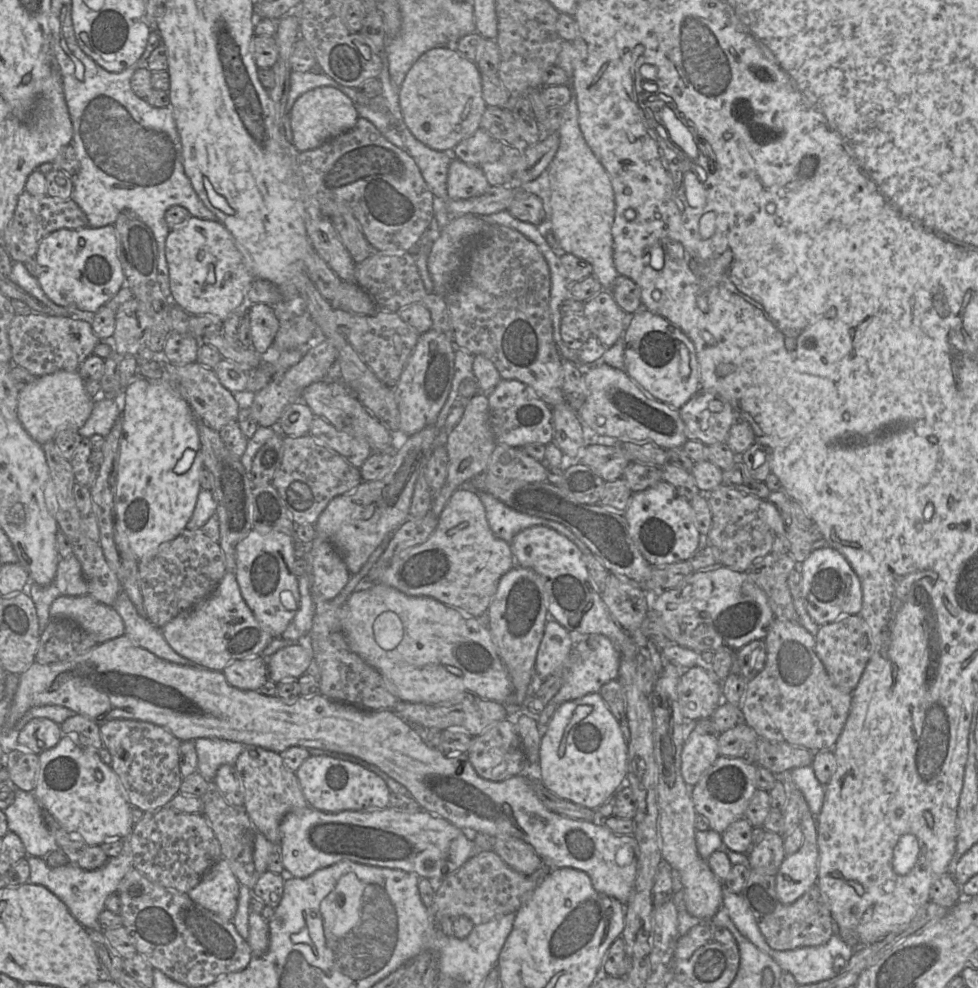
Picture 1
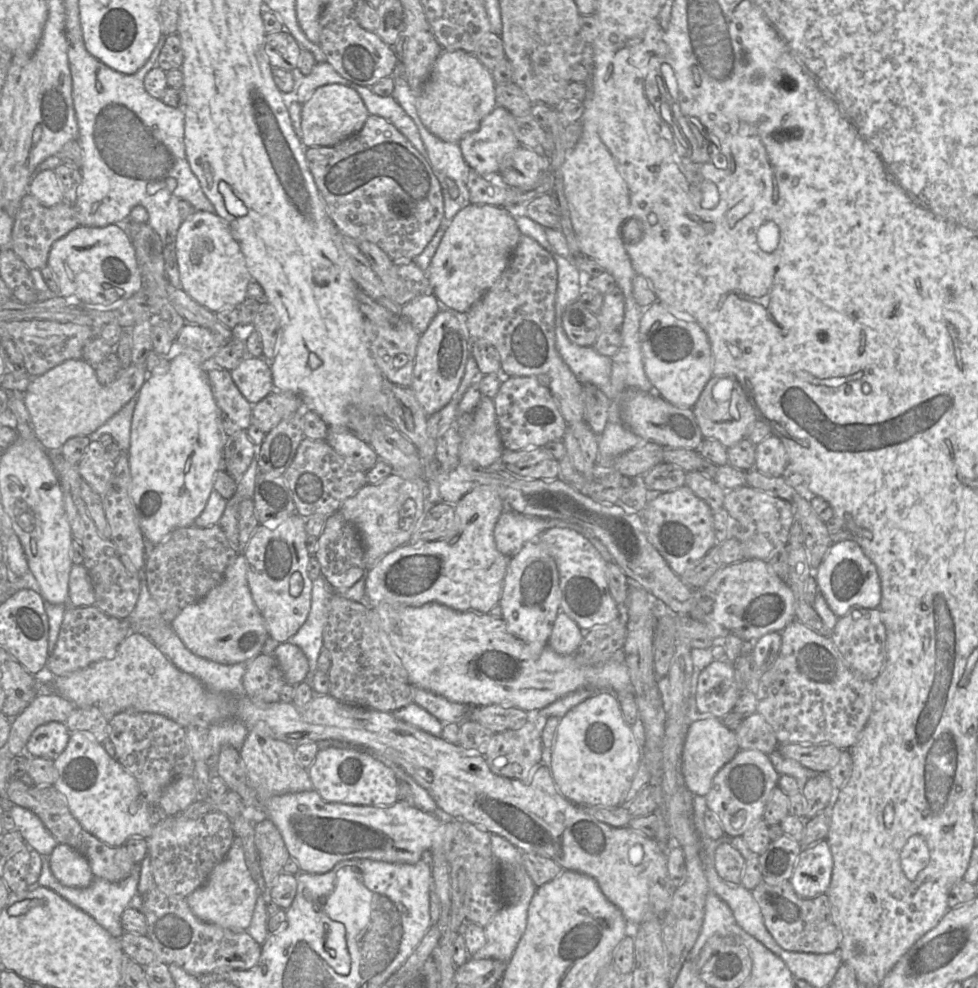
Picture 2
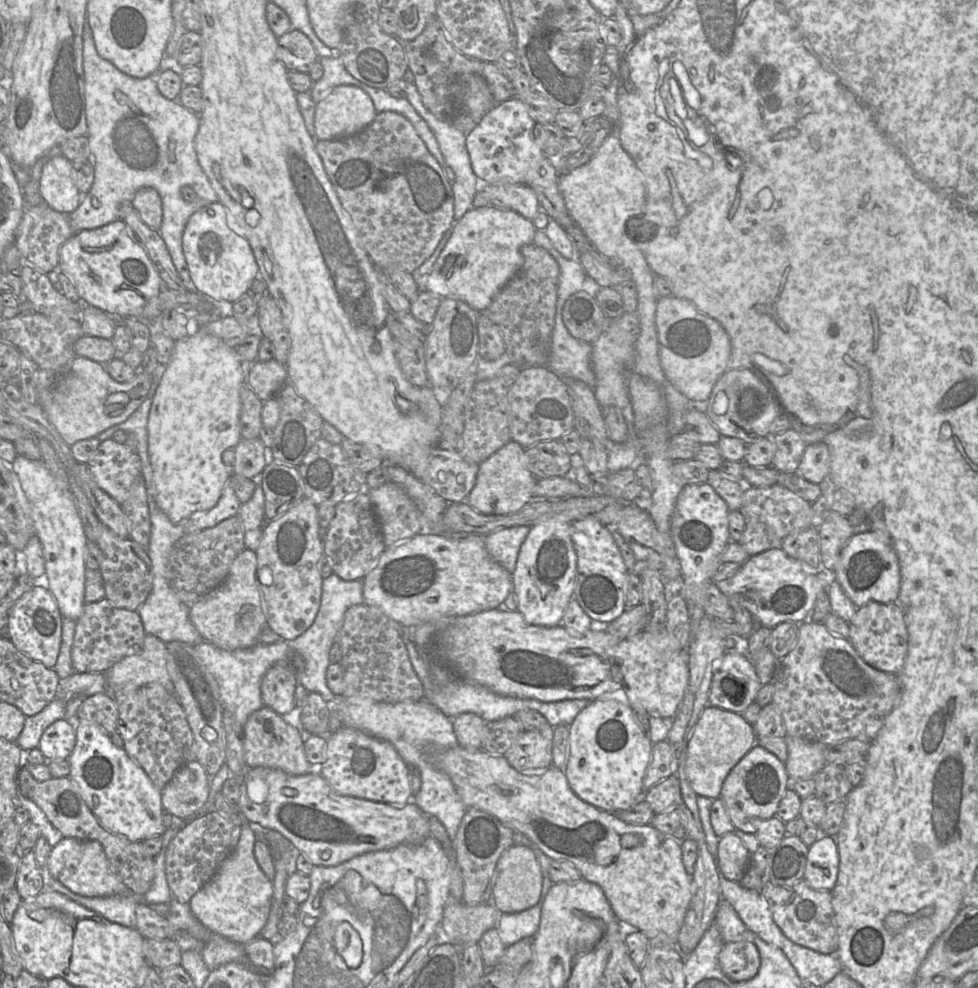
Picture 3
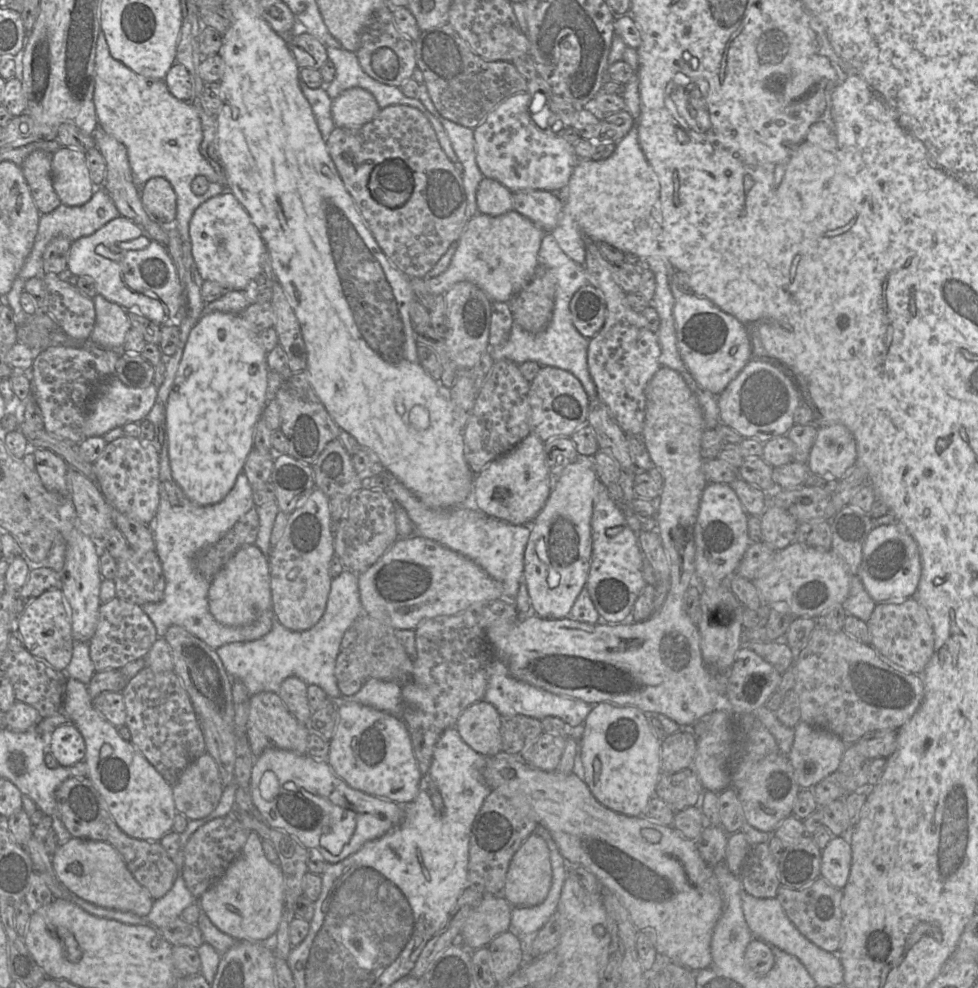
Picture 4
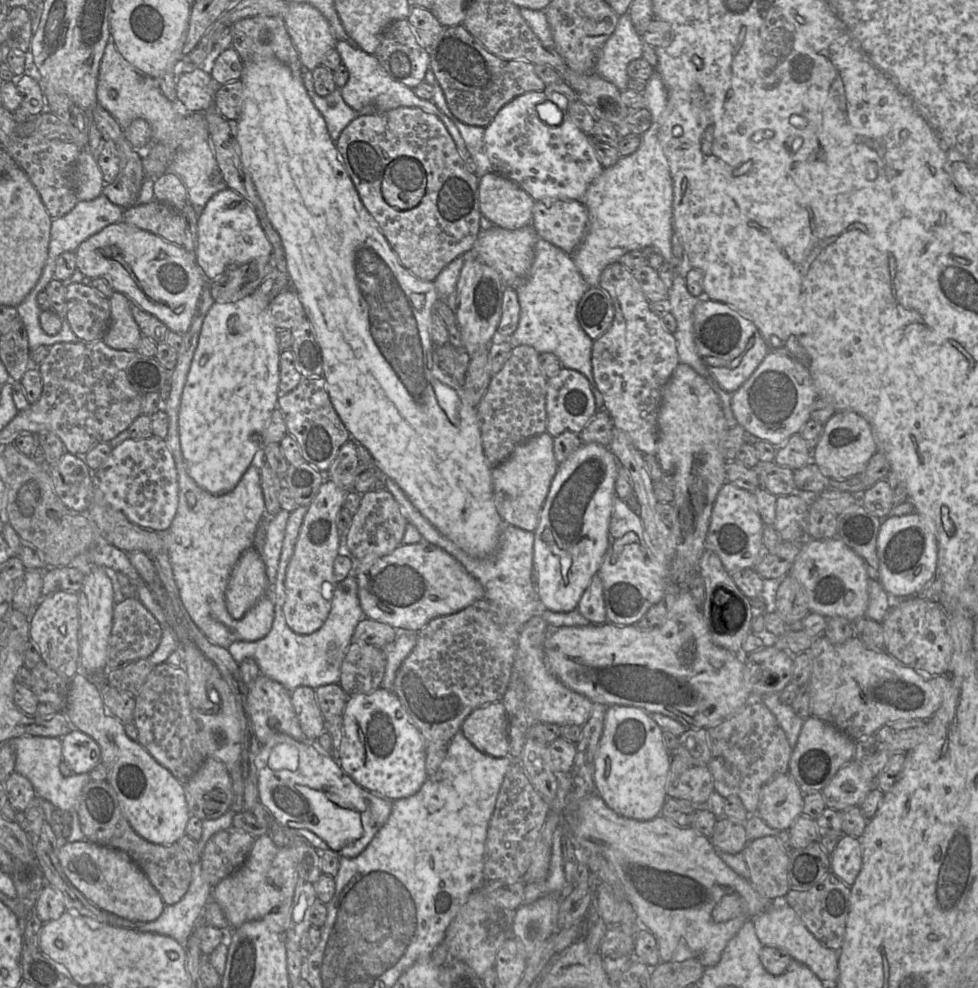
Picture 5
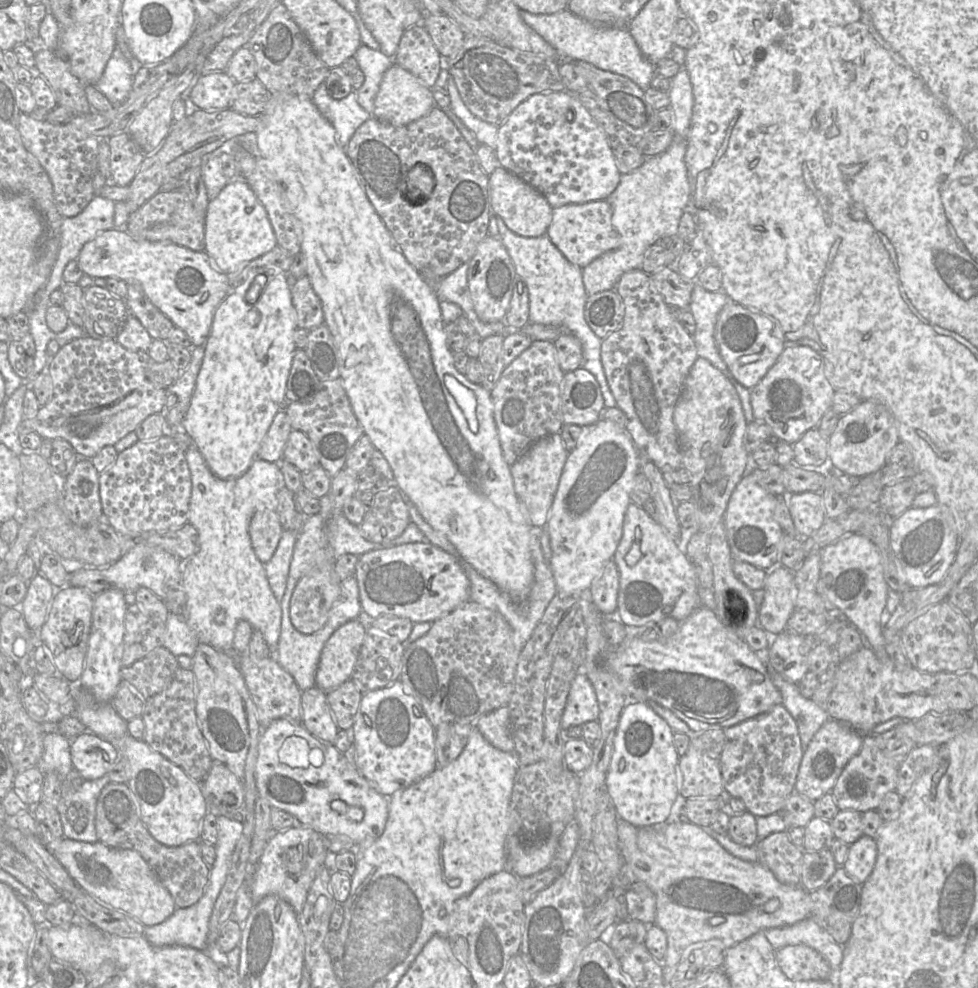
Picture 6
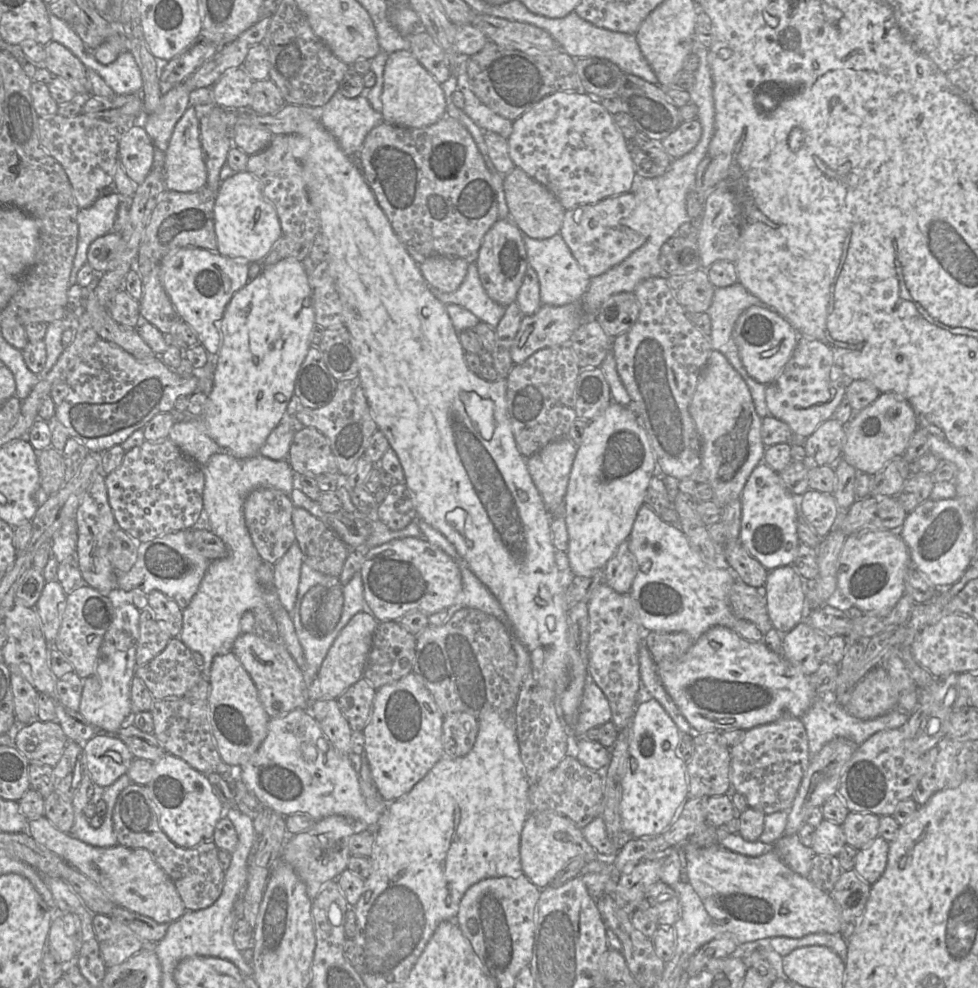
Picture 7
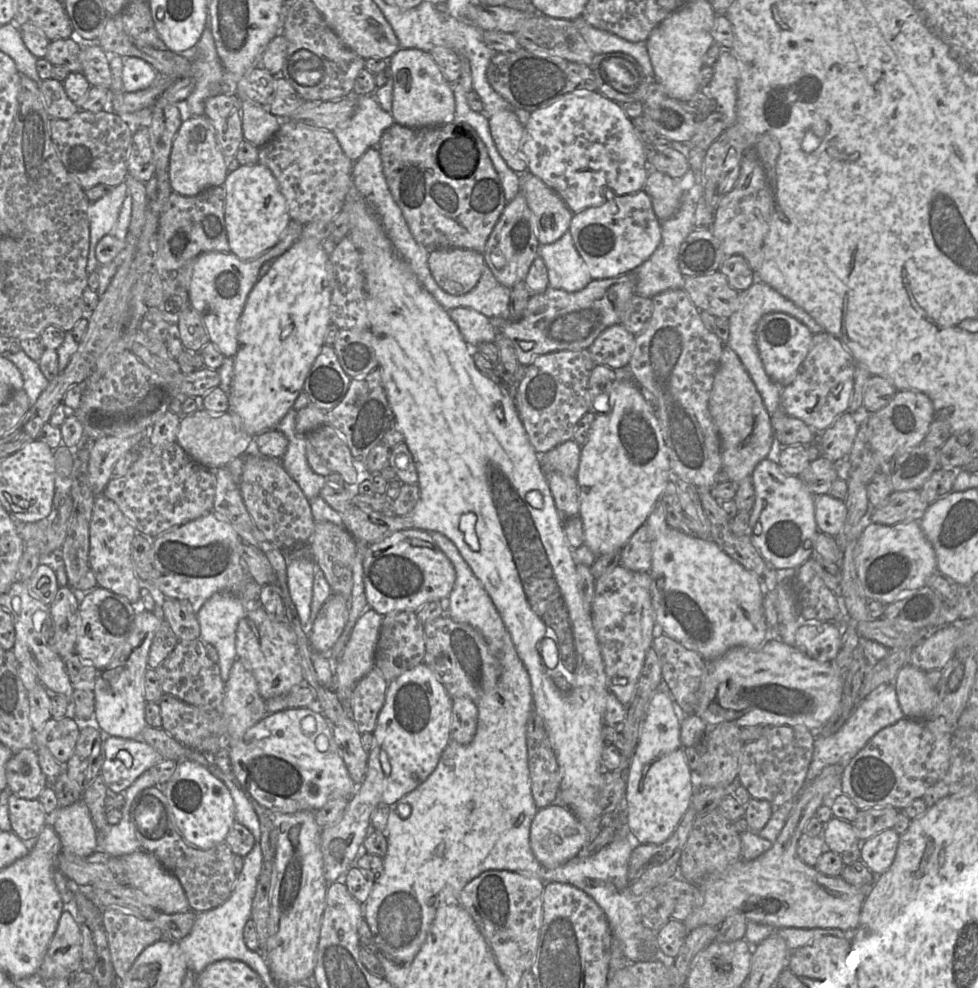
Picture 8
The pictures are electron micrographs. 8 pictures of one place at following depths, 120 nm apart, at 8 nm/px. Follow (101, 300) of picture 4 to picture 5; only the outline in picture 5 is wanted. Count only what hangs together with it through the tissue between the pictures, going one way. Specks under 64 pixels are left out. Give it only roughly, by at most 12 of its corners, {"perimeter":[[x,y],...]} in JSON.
{"perimeter":[[108,299],[110,323],[101,341],[116,350],[135,350],[142,333],[129,299]]}

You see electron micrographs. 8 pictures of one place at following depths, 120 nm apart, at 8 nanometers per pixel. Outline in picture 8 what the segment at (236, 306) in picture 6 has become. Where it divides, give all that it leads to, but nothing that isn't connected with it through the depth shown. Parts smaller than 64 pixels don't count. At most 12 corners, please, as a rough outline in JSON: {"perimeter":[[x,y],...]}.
{"perimeter":[[298,240],[247,297],[229,410],[292,408],[331,325],[332,267]]}

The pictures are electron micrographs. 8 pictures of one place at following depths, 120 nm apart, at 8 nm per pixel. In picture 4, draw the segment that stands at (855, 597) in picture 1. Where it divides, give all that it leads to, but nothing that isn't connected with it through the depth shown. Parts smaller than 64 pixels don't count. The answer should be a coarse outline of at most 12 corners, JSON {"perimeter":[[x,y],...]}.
{"perimeter":[[899,523],[874,528],[857,572],[875,602],[915,596],[921,559]]}

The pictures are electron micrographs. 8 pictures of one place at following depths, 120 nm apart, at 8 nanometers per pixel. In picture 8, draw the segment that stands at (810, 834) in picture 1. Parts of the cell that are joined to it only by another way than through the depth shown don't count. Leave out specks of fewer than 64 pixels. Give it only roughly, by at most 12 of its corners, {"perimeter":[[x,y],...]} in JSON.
{"perimeter":[[888,829],[861,843],[861,860],[886,873],[900,835]]}

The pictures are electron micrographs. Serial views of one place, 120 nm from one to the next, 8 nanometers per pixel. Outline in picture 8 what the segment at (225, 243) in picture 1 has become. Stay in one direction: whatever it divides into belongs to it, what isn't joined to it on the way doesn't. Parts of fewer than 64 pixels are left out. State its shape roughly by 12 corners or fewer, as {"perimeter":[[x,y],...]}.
{"perimeter":[[263,164],[228,173],[224,221],[230,252],[253,260],[291,220]]}

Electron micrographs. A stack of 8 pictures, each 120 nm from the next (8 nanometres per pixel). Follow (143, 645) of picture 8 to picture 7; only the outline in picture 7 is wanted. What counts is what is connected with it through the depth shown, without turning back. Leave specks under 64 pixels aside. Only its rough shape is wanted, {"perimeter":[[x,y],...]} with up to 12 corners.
{"perimeter":[[115,607],[78,712],[107,734],[132,715],[140,610]]}

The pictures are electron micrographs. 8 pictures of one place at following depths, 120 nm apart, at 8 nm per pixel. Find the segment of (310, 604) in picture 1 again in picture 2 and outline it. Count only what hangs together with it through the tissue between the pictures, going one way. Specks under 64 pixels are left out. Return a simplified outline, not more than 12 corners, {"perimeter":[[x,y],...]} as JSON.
{"perimeter":[[321,575],[313,580],[306,621],[287,641],[307,657],[312,686],[323,646],[329,603],[337,593]]}

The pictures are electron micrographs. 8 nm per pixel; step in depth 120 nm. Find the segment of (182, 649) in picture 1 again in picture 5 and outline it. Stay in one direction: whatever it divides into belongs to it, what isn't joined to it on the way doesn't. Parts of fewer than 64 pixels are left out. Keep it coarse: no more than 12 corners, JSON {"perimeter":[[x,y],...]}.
{"perimeter":[[252,546],[232,570],[227,611],[241,619],[267,594],[265,565]]}

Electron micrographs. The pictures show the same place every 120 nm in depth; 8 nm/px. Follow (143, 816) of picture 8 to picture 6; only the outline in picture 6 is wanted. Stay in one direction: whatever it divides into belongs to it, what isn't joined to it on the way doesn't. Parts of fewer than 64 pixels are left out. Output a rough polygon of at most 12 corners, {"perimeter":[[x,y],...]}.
{"perimeter":[[126,784],[96,804],[99,842],[137,851],[177,908],[204,894],[201,841],[156,841]]}

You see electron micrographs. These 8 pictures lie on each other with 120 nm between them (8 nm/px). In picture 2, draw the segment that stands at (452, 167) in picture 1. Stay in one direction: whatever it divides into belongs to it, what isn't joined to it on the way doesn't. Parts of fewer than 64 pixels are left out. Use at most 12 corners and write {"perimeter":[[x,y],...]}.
{"perimeter":[[470,170],[471,204],[508,207],[511,187],[499,173]]}

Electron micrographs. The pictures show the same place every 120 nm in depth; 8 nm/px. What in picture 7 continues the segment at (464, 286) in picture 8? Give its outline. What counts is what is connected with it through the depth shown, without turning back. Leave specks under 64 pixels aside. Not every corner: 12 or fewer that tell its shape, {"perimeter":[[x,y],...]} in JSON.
{"perimeter":[[432,256],[419,264],[429,287],[451,293],[463,282],[462,258]]}

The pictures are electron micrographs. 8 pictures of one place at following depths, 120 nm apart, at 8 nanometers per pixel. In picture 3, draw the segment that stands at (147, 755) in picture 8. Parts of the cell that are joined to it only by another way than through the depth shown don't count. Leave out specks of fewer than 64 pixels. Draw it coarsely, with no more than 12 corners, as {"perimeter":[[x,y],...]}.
{"perimeter":[[57,720],[38,749],[48,761],[67,760],[76,744],[72,722]]}

